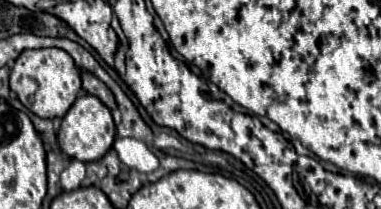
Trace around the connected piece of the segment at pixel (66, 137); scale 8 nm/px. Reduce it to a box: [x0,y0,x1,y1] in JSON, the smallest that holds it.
[57,95,115,163]

